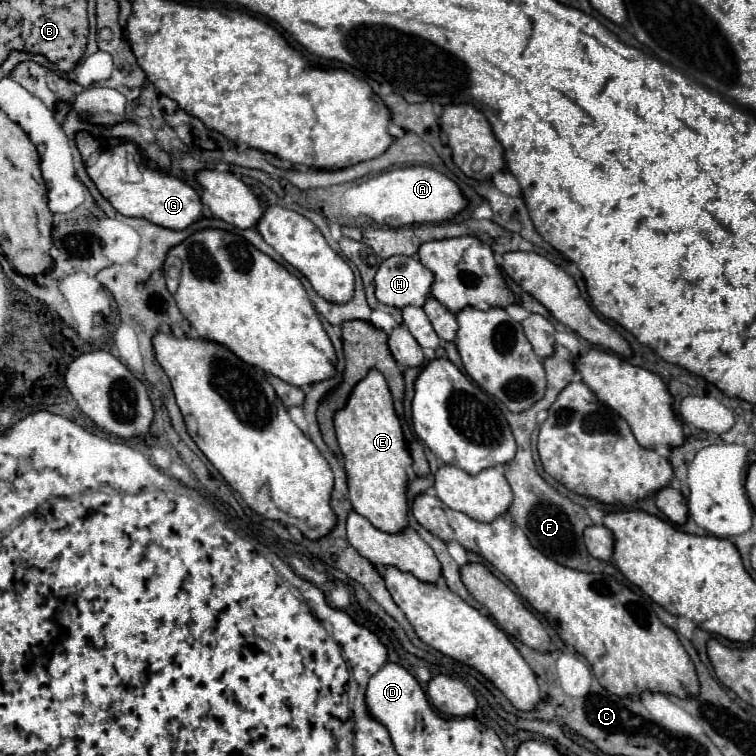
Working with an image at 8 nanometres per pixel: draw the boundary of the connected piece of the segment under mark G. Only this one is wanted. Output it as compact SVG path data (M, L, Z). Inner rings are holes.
M87 133L77 135L77 147L83 155L83 161L87 165L87 173L101 191L101 195L121 213L127 217L143 217L151 223L159 223L159 227L167 227L173 231L183 231L191 223L199 221L203 217L203 203L201 197L193 187L189 187L185 181L171 177L159 169L151 169L147 163L143 163L143 157L137 149L137 145L125 141L111 141L113 147L103 147L101 141L93 139ZM133 155L133 159L139 163L143 179L141 181L127 181L127 161L125 157Z

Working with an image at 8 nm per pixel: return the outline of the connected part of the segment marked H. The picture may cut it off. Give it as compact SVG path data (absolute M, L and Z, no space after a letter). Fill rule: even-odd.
M397 255L385 259L375 275L375 295L389 307L403 309L407 305L423 307L431 293L433 273L415 257Z

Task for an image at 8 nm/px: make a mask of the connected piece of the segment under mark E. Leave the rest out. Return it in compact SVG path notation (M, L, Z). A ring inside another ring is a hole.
M375 369L359 381L347 407L335 413L335 431L345 455L349 499L353 509L383 533L399 533L407 527L407 467L413 463L399 417L393 409L391 391L383 375Z

